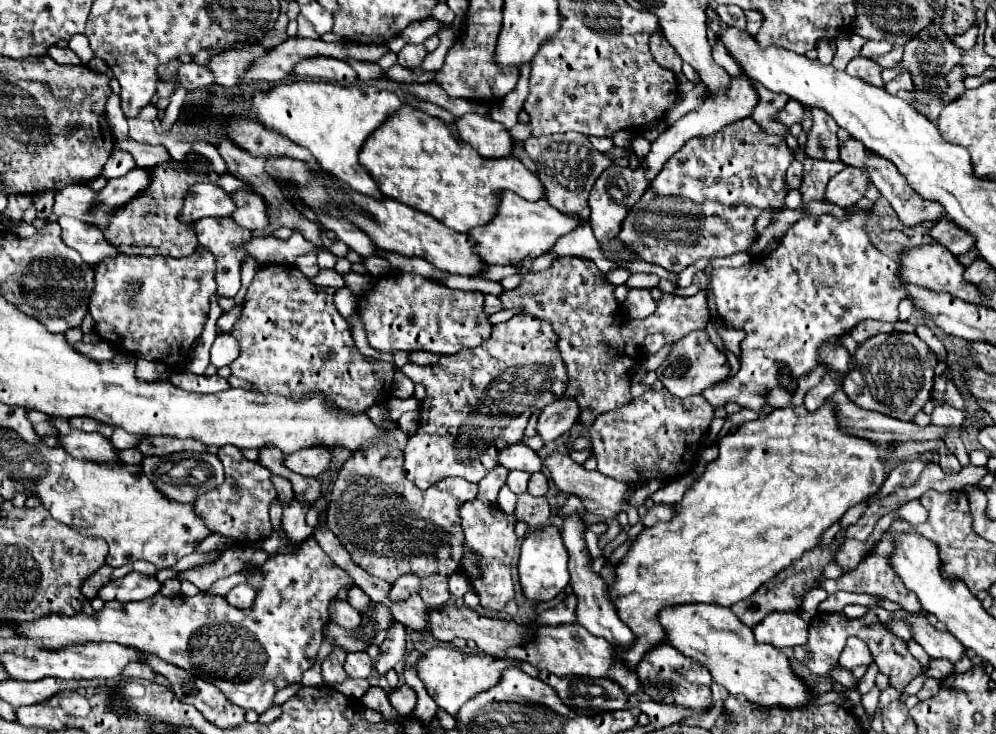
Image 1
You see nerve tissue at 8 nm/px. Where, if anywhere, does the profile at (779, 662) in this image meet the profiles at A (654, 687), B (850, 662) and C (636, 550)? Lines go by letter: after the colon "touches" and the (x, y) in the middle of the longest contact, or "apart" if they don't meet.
A: touches (691, 659)
B: apart
C: touches (681, 604)

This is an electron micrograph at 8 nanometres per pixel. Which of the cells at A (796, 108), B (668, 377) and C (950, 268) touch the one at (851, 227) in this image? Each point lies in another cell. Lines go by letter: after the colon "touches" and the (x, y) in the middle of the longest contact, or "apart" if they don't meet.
A: apart
B: touches (714, 384)
C: touches (900, 276)

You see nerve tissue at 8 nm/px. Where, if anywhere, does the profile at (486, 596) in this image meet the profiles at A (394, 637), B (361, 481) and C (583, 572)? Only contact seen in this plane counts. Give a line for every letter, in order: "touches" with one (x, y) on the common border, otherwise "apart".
A: apart
B: touches (463, 554)
C: apart

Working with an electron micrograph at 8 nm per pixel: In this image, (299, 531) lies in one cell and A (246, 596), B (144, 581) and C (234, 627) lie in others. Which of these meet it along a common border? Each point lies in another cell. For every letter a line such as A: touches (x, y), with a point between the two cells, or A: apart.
A: apart
B: apart
C: touches (304, 540)

